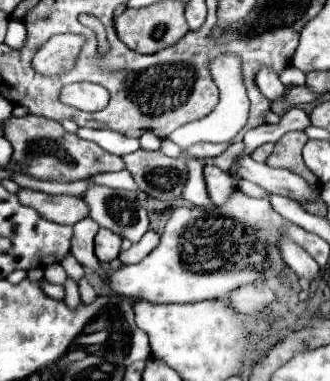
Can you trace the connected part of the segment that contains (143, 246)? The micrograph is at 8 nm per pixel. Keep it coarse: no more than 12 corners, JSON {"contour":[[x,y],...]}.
{"contour":[[149,230],[137,244],[119,254],[123,264],[137,264],[159,244],[159,234]]}

